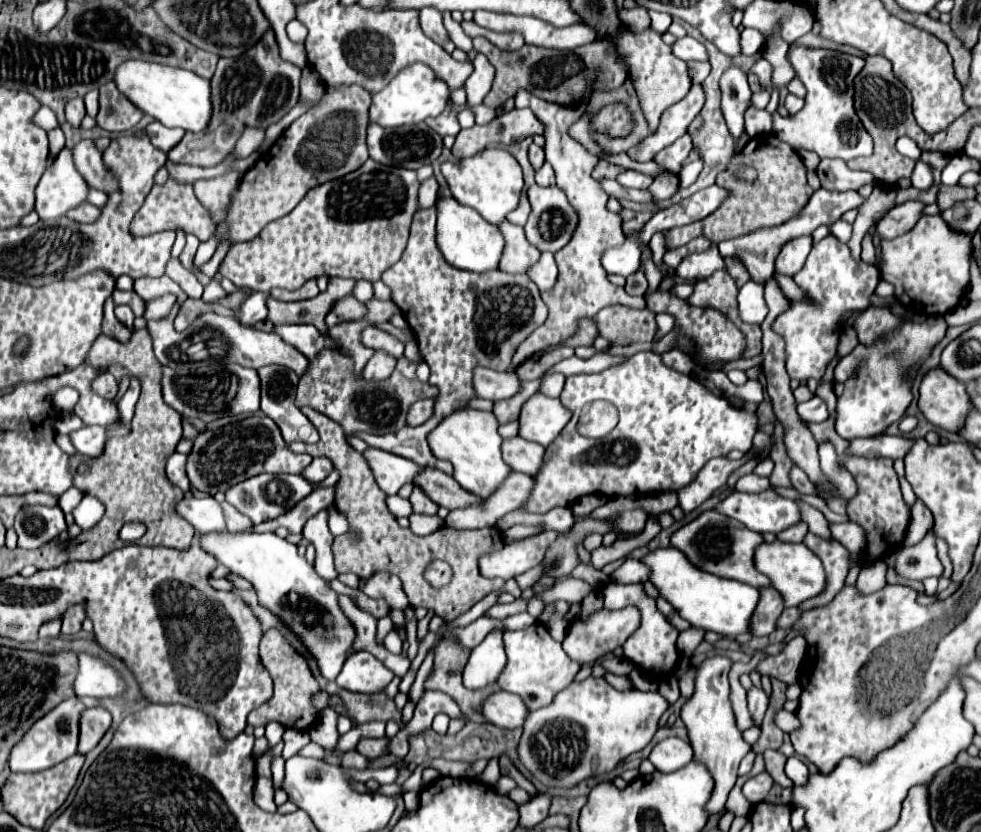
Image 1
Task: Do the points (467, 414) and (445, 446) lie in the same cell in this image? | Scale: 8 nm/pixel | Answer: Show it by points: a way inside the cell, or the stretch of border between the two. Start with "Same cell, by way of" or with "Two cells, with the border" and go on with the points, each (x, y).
Same cell, by way of (446, 426)

